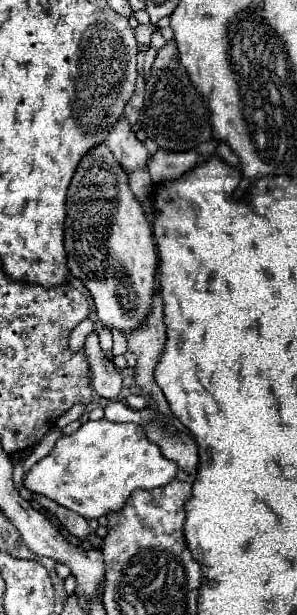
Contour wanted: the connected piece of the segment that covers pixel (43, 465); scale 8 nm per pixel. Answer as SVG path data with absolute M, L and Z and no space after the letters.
M106 419L100 421L86 421L76 433L66 435L56 441L54 449L36 463L30 473L24 477L24 485L32 493L40 493L58 505L80 513L86 519L98 519L106 513L120 511L126 505L126 499L136 489L154 489L168 485L176 479L178 465L172 465L172 461L164 459L160 453L160 447L154 445L154 441L148 441L142 425L136 423L110 423Z

